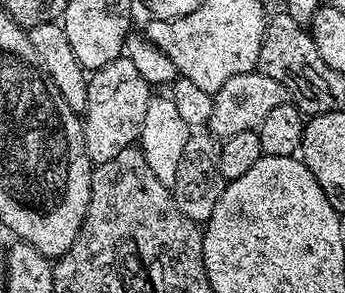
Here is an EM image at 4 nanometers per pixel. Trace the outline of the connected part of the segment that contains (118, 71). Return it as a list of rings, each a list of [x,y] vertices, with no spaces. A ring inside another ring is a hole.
[[[123,56],[89,77],[86,108],[82,111],[84,152],[88,155],[89,162],[99,164],[110,160],[113,156],[118,156],[122,148],[133,145],[139,139],[147,104],[153,97],[148,81]]]

